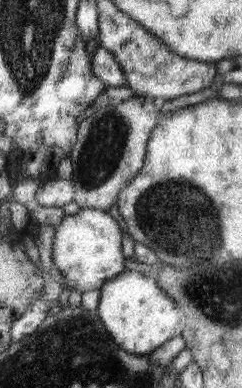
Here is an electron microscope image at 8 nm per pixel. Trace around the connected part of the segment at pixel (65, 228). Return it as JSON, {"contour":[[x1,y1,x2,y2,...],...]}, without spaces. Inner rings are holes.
{"contour":[[81,208,80,211,64,217,55,227,52,241,53,267,65,277,64,287,84,293,100,289,106,281,126,271,126,258,121,241,123,232,120,223,105,210]]}

